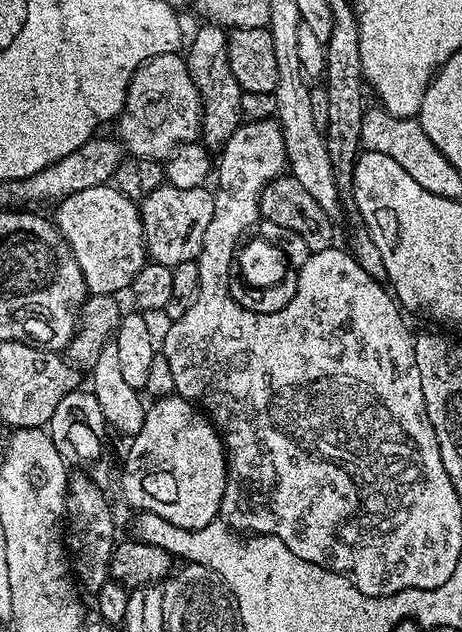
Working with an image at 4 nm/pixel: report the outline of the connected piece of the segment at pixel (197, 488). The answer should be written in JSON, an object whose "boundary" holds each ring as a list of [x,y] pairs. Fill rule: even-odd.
{"boundary":[[[179,395],[155,398],[145,411],[141,430],[131,438],[124,474],[120,477],[122,497],[145,514],[167,519],[174,527],[201,529],[220,517],[222,495],[226,491],[228,459],[224,442],[215,425],[193,402]]]}

